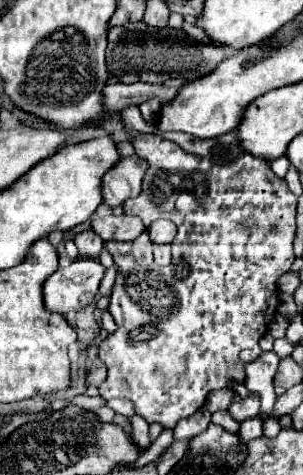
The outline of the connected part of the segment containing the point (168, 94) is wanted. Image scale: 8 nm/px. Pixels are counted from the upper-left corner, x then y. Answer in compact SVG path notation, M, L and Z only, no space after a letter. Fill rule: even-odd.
M115 83L115 85L105 85L103 89L103 107L113 113L121 111L129 105L141 105L143 101L157 97L159 101L171 101L177 95L177 89L165 87L165 85L151 85L151 83Z

